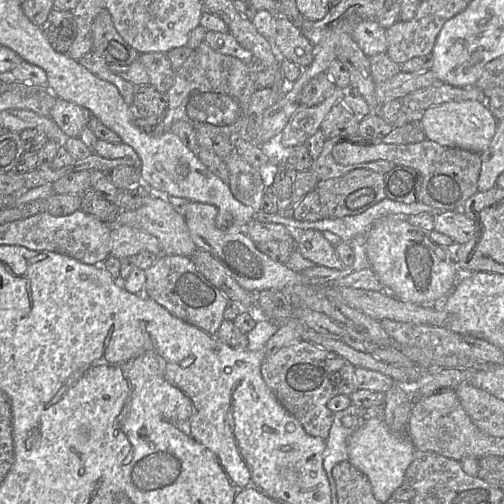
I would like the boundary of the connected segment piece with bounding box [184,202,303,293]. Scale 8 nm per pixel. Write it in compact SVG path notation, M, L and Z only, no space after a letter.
M190 202L184 218L197 249L207 251L218 259L242 288L252 293L262 290L283 292L287 287L303 284L300 273L260 252L246 233L230 234L219 229L216 225L217 214L218 209L214 205Z

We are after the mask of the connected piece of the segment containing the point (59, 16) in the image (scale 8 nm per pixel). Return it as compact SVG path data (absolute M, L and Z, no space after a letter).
M53 8L41 29L53 49L59 53L66 53L77 36L77 25L71 11Z

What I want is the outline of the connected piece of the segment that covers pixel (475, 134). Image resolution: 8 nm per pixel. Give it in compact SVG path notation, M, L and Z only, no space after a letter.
M450 101L435 105L421 113L419 122L426 139L442 146L477 153L481 153L490 145L498 126L498 120L484 101Z

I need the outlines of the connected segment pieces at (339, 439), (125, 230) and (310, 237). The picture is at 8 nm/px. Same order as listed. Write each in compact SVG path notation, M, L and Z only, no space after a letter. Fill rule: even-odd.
M350 405L348 408L334 413L333 424L329 431L326 441L326 449L324 451L323 468L327 474L327 478L332 476L333 467L339 462L348 460L347 439L361 425L359 418L359 407ZM352 415L355 418L351 427L343 425L343 418Z
M112 226L110 239L110 255L118 259L134 256L141 251L162 254L161 244L156 237L130 226Z
M308 229L293 233L296 234L297 249L304 258L319 266L341 271L347 269L337 256L334 246L325 239L321 231Z

